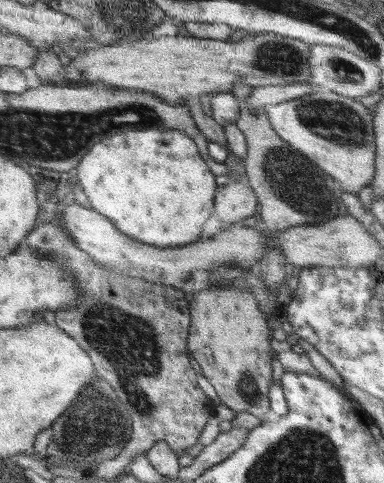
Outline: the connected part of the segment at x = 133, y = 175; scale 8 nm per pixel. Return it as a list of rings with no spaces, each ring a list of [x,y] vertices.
[[[148,128],[106,137],[84,156],[73,173],[77,173],[92,209],[118,224],[126,236],[159,248],[186,247],[200,240],[202,226],[212,214],[212,204],[216,203],[218,188],[214,173],[196,150],[196,143],[179,130]]]

